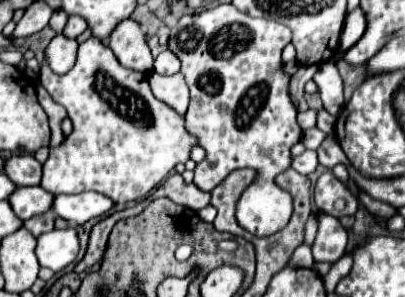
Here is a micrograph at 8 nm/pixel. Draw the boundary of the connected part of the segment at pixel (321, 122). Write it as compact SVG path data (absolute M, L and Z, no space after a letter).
M321 108L318 110L317 115L317 127L325 132L331 134L335 130L336 118L328 114L328 112Z

